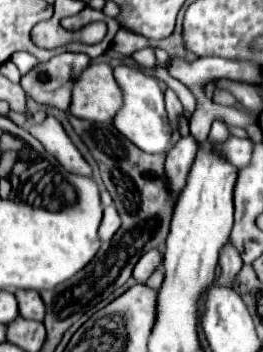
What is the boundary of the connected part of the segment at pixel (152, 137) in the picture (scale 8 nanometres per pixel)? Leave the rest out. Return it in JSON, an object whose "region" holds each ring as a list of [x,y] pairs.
{"region":[[[115,66],[113,76],[123,92],[123,106],[113,116],[113,126],[137,148],[149,154],[163,154],[171,148],[171,126],[165,114],[163,92],[159,88],[159,80],[139,70],[131,70],[127,66]]]}

